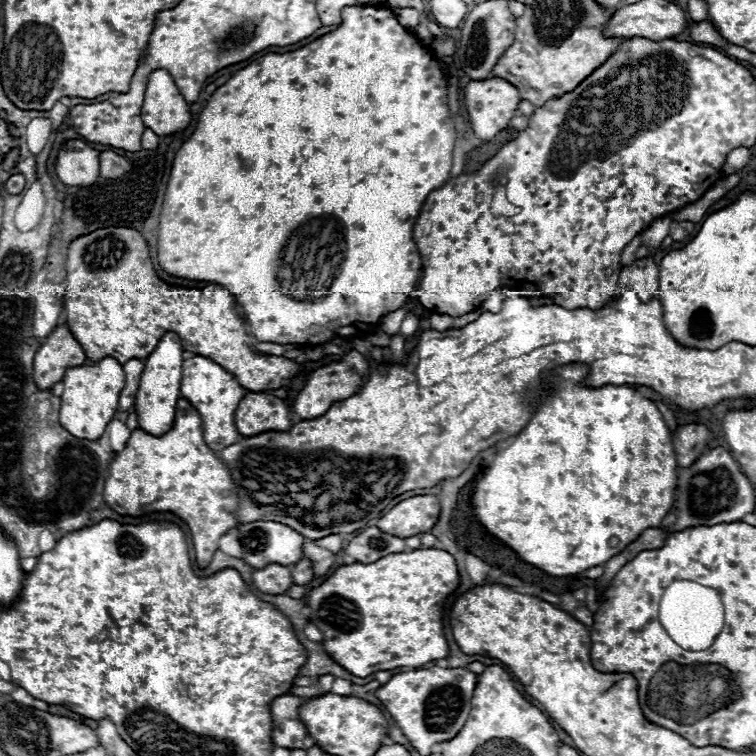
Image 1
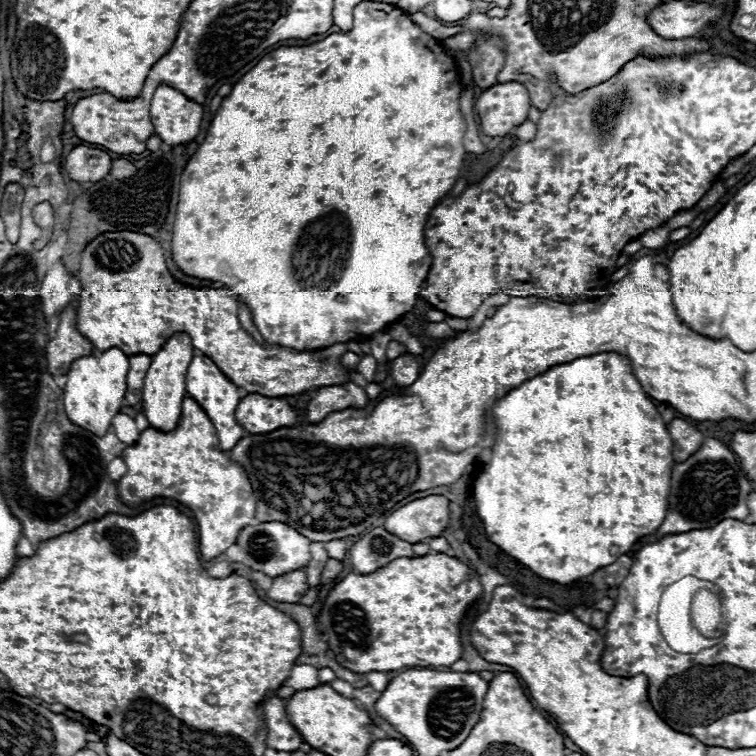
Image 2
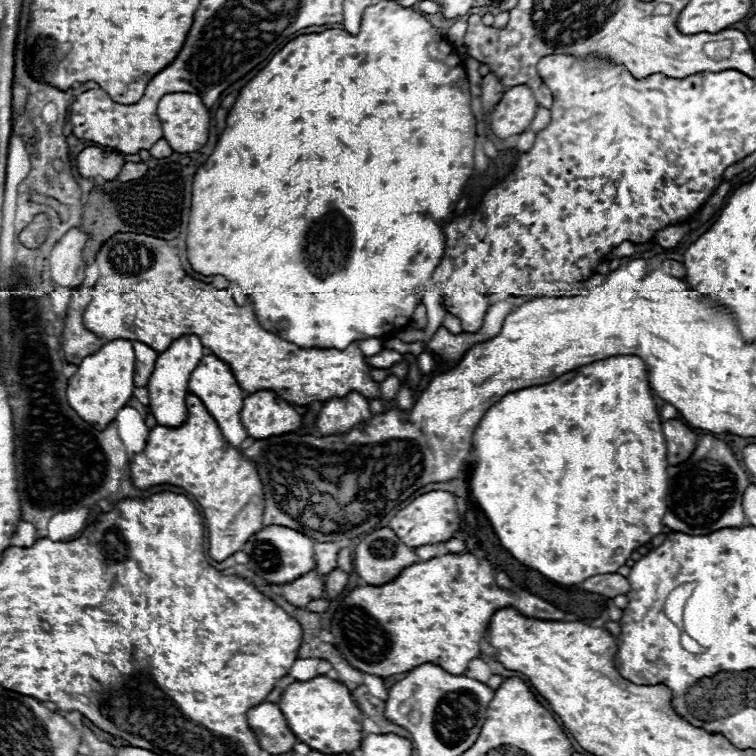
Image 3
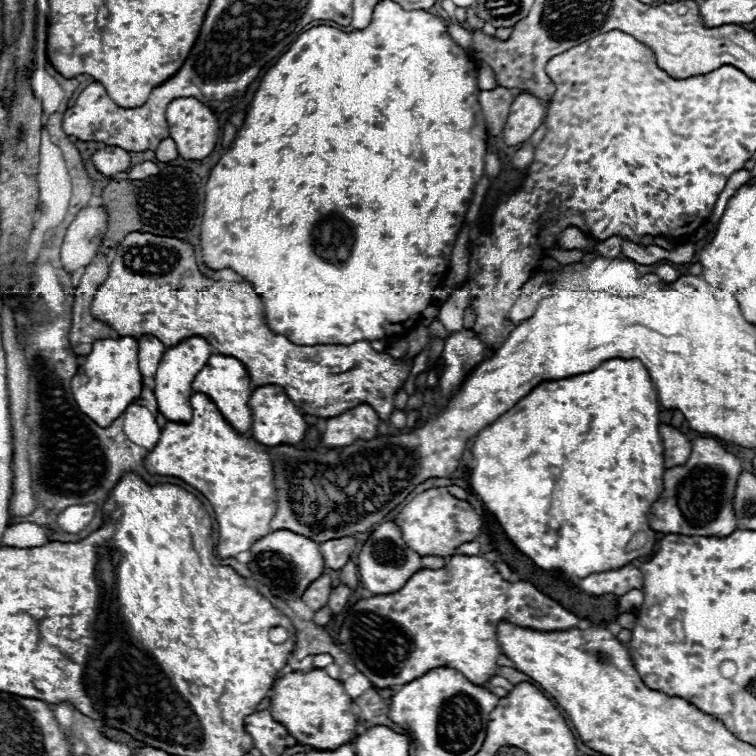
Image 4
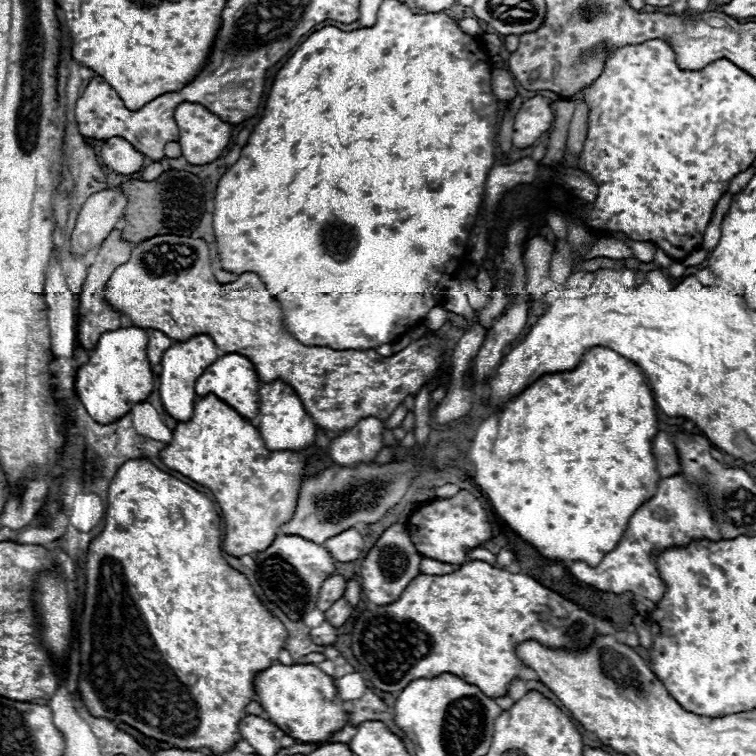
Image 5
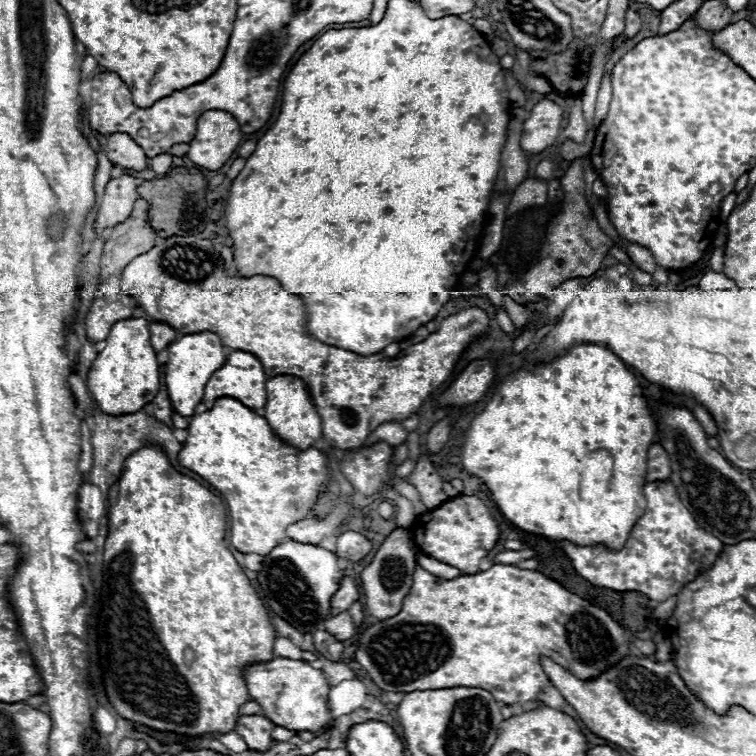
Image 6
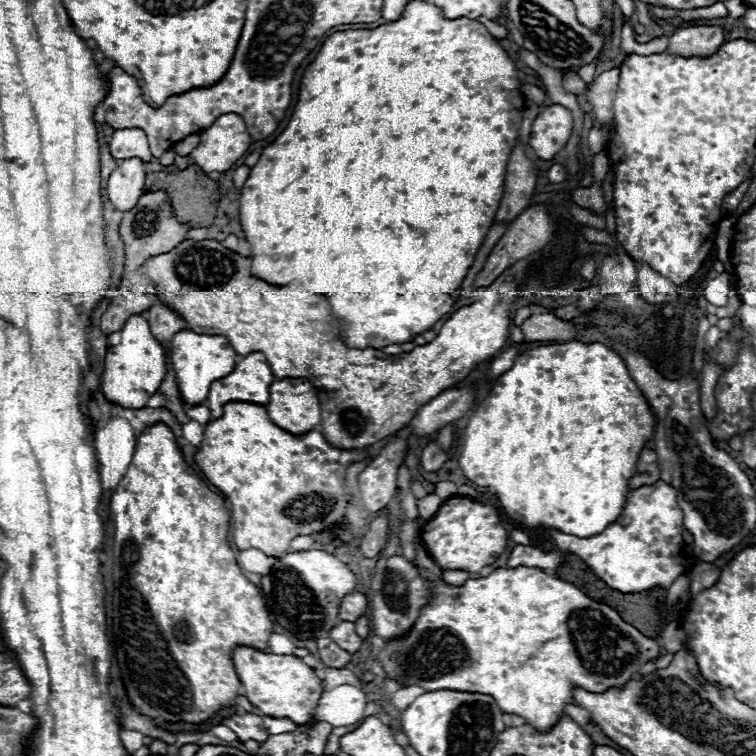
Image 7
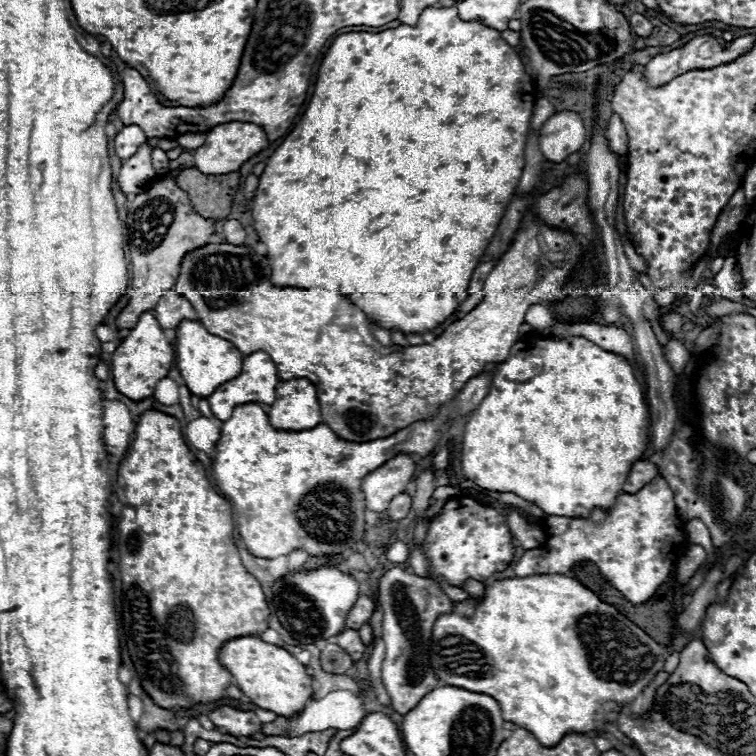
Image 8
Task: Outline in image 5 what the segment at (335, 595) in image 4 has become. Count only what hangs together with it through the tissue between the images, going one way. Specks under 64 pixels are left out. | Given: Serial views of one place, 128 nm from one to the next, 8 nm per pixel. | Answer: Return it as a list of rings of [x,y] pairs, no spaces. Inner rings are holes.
[[[340,598],[338,602],[332,604],[332,608],[326,612],[326,620],[334,626],[334,628],[340,628],[346,624],[346,620],[352,616],[352,608],[348,606],[346,598]]]

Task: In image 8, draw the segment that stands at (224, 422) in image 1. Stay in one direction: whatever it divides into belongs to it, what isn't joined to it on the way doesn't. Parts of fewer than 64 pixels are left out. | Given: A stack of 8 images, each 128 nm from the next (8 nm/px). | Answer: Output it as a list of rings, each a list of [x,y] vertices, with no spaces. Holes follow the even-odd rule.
[[[254,352],[248,354],[242,362],[242,374],[238,374],[236,378],[224,382],[222,386],[218,386],[210,396],[208,396],[208,404],[210,410],[216,418],[220,420],[228,420],[234,412],[234,406],[238,404],[246,404],[246,402],[258,402],[258,404],[272,404],[276,400],[276,384],[278,384],[278,374],[276,374],[276,366],[270,360],[270,356],[266,352]]]

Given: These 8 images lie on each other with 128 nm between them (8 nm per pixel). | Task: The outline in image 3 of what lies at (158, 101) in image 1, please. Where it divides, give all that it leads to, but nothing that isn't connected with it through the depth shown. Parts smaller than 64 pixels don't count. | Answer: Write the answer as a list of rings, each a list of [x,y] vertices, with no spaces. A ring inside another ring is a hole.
[[[172,92],[166,94],[158,104],[158,118],[162,122],[162,134],[164,140],[172,146],[172,150],[180,154],[196,152],[208,142],[208,130],[210,130],[210,112],[202,104],[202,98],[188,92]]]

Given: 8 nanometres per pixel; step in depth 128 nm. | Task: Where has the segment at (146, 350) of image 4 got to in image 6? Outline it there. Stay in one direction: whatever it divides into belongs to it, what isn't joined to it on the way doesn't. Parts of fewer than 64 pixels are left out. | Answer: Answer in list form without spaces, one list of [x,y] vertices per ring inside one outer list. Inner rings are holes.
[[[136,310],[134,312],[134,316],[142,316],[142,318],[146,318],[148,320],[148,328],[150,328],[150,342],[152,342],[152,348],[156,350],[156,352],[160,352],[160,350],[164,350],[170,342],[174,342],[176,340],[176,336],[178,336],[178,332],[172,328],[172,326],[168,326],[166,322],[156,322],[156,320],[152,320],[148,314],[144,314],[144,310]]]

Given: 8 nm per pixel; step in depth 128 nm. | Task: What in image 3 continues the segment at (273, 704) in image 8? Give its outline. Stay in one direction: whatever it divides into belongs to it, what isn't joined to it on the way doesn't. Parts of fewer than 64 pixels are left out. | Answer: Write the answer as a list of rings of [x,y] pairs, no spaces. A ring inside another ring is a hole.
[[[316,676],[306,682],[292,682],[284,688],[278,700],[278,708],[284,714],[294,736],[308,744],[312,750],[324,754],[352,752],[362,742],[362,712],[350,696],[350,690],[328,676]]]

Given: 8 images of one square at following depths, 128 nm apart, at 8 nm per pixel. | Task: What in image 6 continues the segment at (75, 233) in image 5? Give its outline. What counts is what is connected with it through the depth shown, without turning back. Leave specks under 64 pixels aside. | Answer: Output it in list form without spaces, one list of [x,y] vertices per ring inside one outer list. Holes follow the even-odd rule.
[[[122,174],[118,178],[112,178],[106,184],[106,190],[98,208],[96,228],[116,226],[124,222],[132,214],[136,200],[138,200],[138,186],[134,176]]]

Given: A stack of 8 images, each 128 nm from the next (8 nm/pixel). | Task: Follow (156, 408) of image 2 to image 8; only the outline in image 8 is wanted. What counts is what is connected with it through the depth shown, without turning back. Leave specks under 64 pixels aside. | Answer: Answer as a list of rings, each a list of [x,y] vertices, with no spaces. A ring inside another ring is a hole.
[[[182,320],[176,330],[176,336],[178,336],[178,342],[174,348],[176,364],[192,394],[206,398],[212,394],[212,388],[216,388],[216,384],[224,384],[224,380],[232,380],[232,376],[240,374],[244,354],[238,348],[234,348],[232,342],[210,334],[202,322]]]

